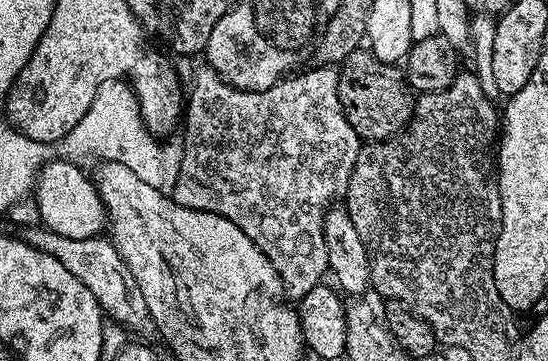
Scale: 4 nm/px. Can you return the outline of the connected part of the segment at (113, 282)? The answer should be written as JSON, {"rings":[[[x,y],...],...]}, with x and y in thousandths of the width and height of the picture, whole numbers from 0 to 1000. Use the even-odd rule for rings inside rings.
{"rings":[[[62,618],[47,645],[42,645],[42,662],[57,684],[108,717],[166,817],[173,817],[173,839],[181,839],[186,870],[193,881],[206,886],[234,917],[245,922],[281,920],[279,886],[268,861],[268,839],[261,828],[261,806],[254,806],[254,784],[246,784],[246,762],[224,729],[224,706],[199,665],[197,654],[186,651],[168,657],[166,662],[122,662],[122,651],[108,651],[100,640],[82,632],[73,618]]]}

